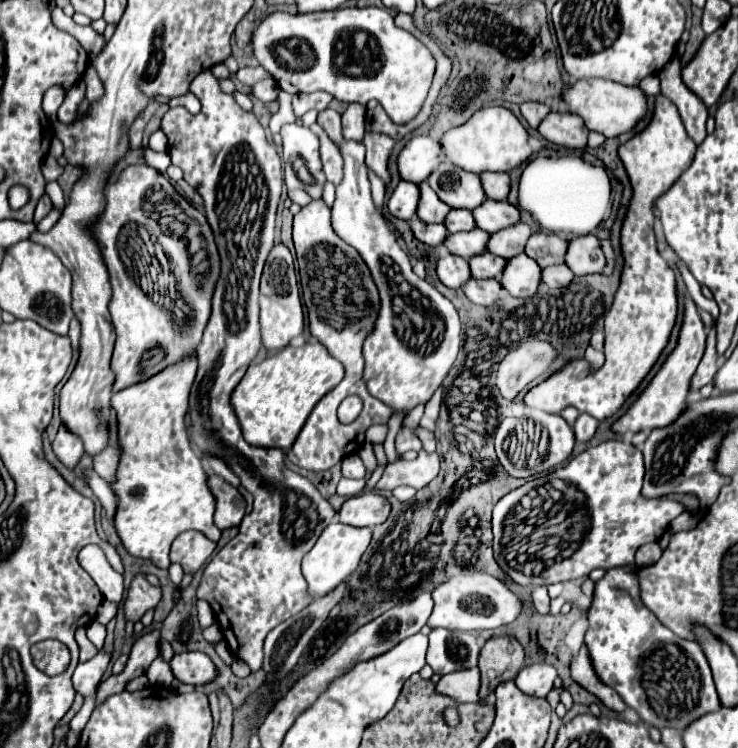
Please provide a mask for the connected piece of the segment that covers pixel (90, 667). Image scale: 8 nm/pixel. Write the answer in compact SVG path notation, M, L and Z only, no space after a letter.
M100 649L90 661L78 663L78 667L76 667L76 671L74 671L74 677L72 677L74 687L76 687L76 691L84 697L82 709L74 715L74 719L72 719L72 723L70 723L70 727L72 727L74 731L82 731L84 725L86 725L86 721L90 719L90 715L92 715L92 711L94 711L94 705L96 705L96 689L98 689L104 673L106 673L106 669L108 669L110 657L112 657L112 653Z

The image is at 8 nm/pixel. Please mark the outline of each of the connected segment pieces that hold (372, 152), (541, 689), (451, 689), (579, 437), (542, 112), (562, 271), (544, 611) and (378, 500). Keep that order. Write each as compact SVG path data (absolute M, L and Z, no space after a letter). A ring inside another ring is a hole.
M366 131L364 133L364 147L366 147L366 165L378 175L382 177L384 183L390 181L388 175L388 155L394 147L394 139L390 139L388 135L376 133L376 131Z
M534 663L524 669L514 677L516 687L532 697L546 697L554 685L554 679L558 677L556 669L548 663Z
M468 669L468 671L454 671L440 679L438 693L454 697L458 703L476 703L478 699L478 687L480 687L480 671Z
M586 413L578 415L578 419L576 419L576 423L574 423L576 441L580 441L580 443L590 441L590 437L592 437L594 431L596 431L596 425L598 425L598 421L596 421L592 415L586 415Z
M522 103L520 111L522 111L522 117L528 121L528 125L536 129L542 123L542 119L550 113L550 107L542 103Z
M554 265L554 267L546 267L542 269L542 283L546 283L548 287L568 287L574 279L574 273L570 271L568 265Z
M534 587L532 601L534 601L534 607L536 607L536 611L540 615L548 615L548 611L550 611L550 597L548 597L548 589L546 587Z
M374 491L354 495L344 501L338 511L340 523L354 525L354 527L374 527L388 519L390 515L390 501Z

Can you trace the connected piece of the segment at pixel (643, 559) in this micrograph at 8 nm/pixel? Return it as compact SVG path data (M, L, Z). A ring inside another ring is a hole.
M646 543L636 551L636 565L638 567L652 565L652 563L656 563L660 559L660 555L662 555L662 549L660 549L658 543Z

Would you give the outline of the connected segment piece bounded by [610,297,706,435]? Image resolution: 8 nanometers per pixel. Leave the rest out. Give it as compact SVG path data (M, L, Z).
M686 297L684 299L684 319L682 319L682 327L680 327L678 343L676 343L674 351L664 359L662 367L656 371L652 381L644 387L644 391L638 395L638 399L626 409L626 413L618 421L614 421L614 425L610 429L616 435L624 435L626 431L638 433L638 431L668 427L670 423L674 423L674 419L678 419L678 415L682 415L682 411L686 411L690 381L704 355L704 347L706 347L704 323L698 315L696 303L690 297Z

